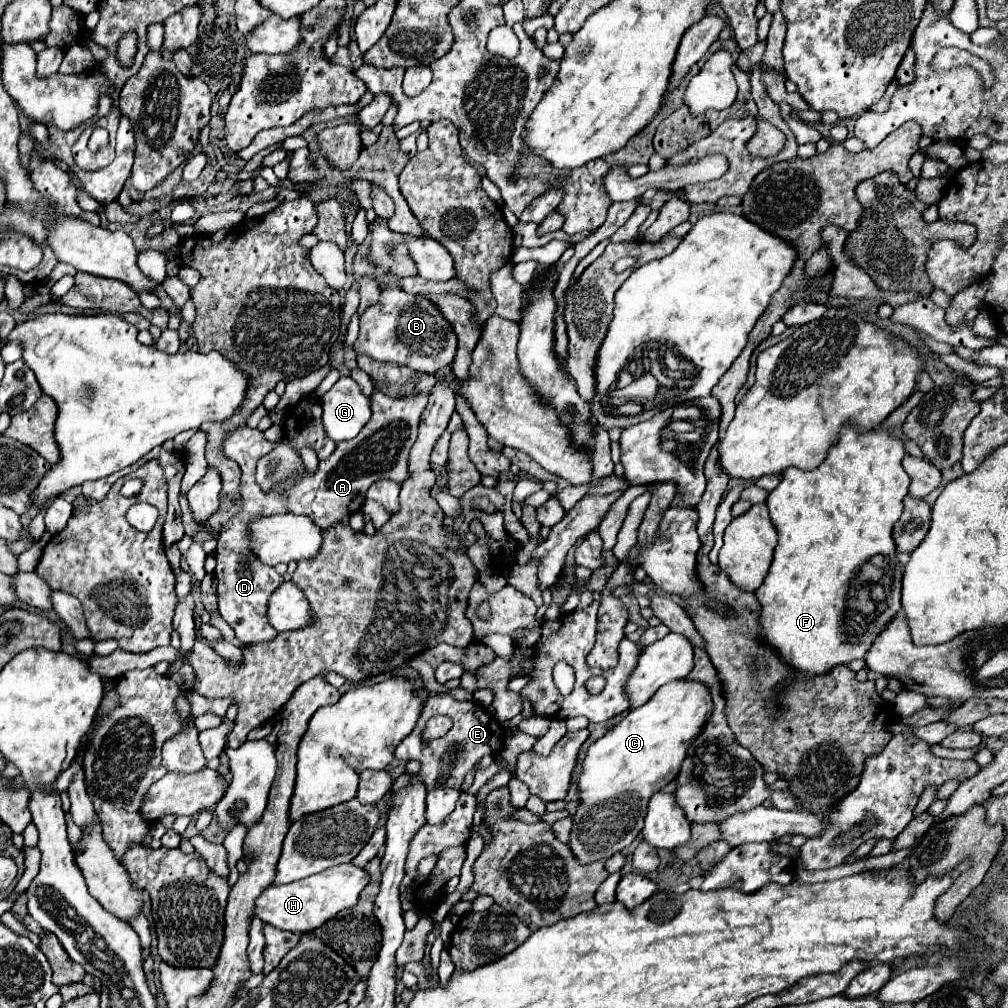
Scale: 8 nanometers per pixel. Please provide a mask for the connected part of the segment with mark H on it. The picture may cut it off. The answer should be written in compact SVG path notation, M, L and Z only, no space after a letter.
M354 863L336 865L312 877L306 877L288 883L288 885L270 885L262 895L256 899L256 915L264 921L274 925L276 929L286 929L294 933L306 933L322 927L328 919L332 919L342 909L350 909L358 903L360 891L370 883L370 875L356 867Z

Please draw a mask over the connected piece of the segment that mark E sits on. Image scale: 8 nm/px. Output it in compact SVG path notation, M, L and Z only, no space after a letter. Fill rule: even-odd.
M430 693L424 705L424 715L416 723L416 731L412 731L412 735L408 735L408 739L404 739L400 747L396 747L394 755L396 759L402 761L410 761L410 759L420 761L420 771L416 773L416 779L420 779L428 791L444 789L444 787L452 787L460 791L466 773L472 771L484 755L492 755L492 757L500 755L502 745L504 745L504 729L492 715L486 713L482 705L478 705L476 701L458 701L450 693ZM432 715L448 715L452 719L452 727L444 737L424 741L422 731Z

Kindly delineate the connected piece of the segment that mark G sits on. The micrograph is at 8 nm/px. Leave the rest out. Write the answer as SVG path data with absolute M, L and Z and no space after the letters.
M346 375L324 393L322 409L324 431L336 443L356 437L372 415L370 397L366 397L360 385Z

